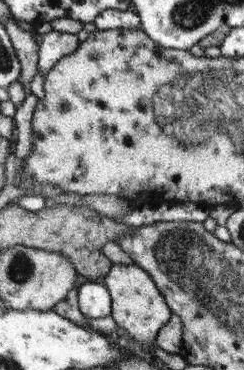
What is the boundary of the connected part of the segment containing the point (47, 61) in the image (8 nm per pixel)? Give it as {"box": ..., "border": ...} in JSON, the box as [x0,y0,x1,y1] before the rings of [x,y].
{"box":[37,30,80,78],"border":[[[53,30],[40,36],[37,42],[40,47],[38,67],[44,78],[61,57],[74,53],[80,43],[76,34],[60,33]]]}

